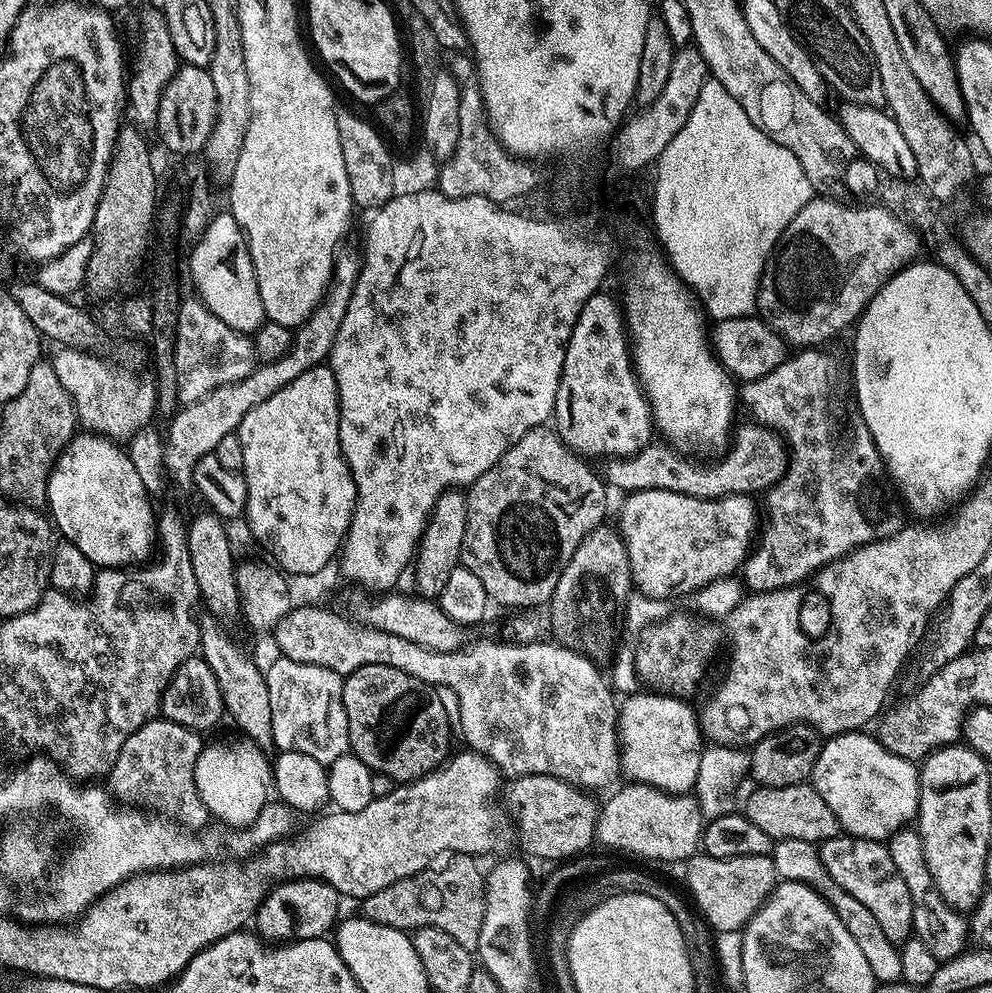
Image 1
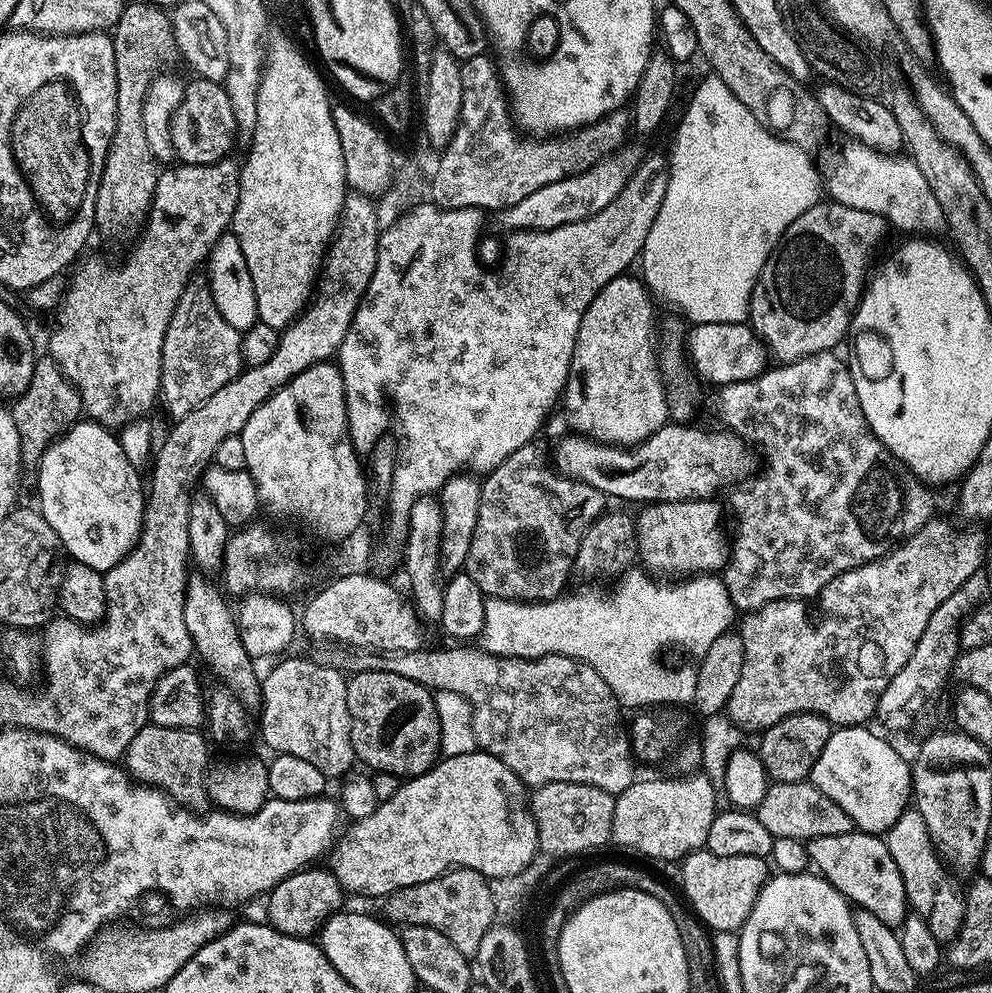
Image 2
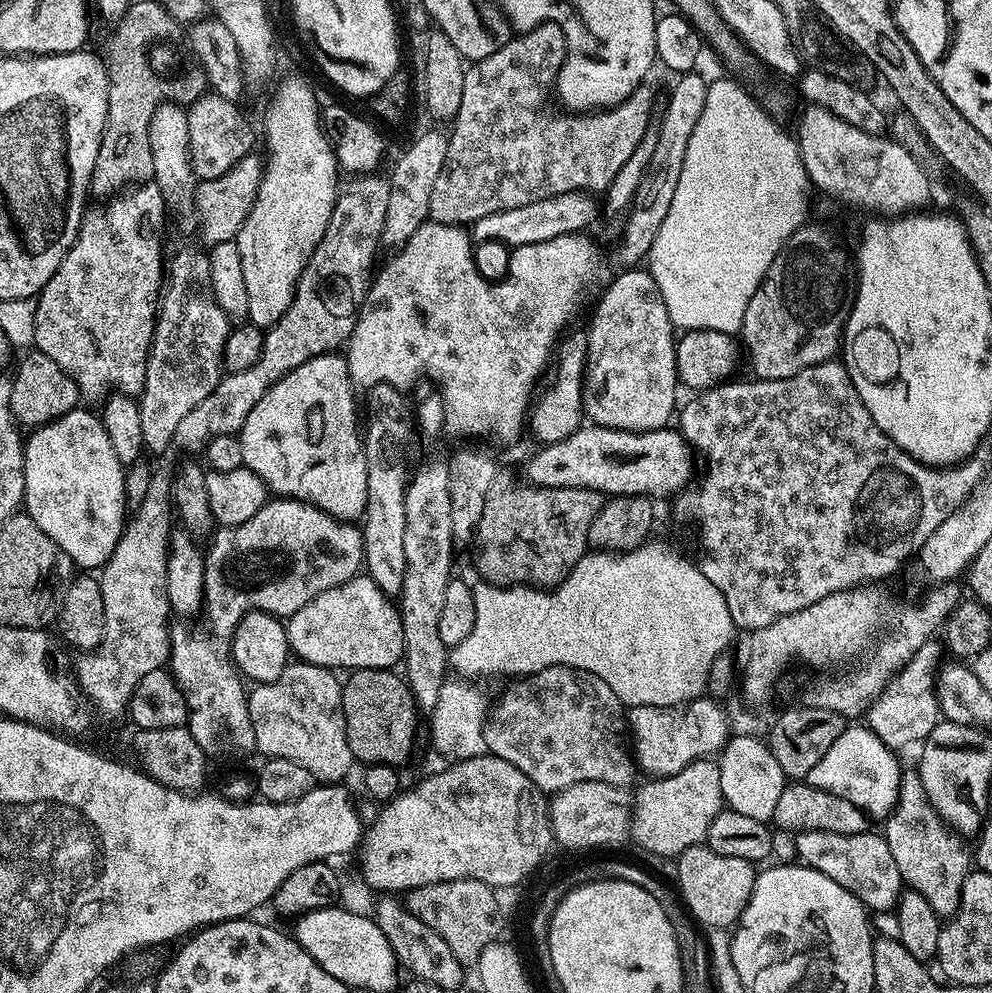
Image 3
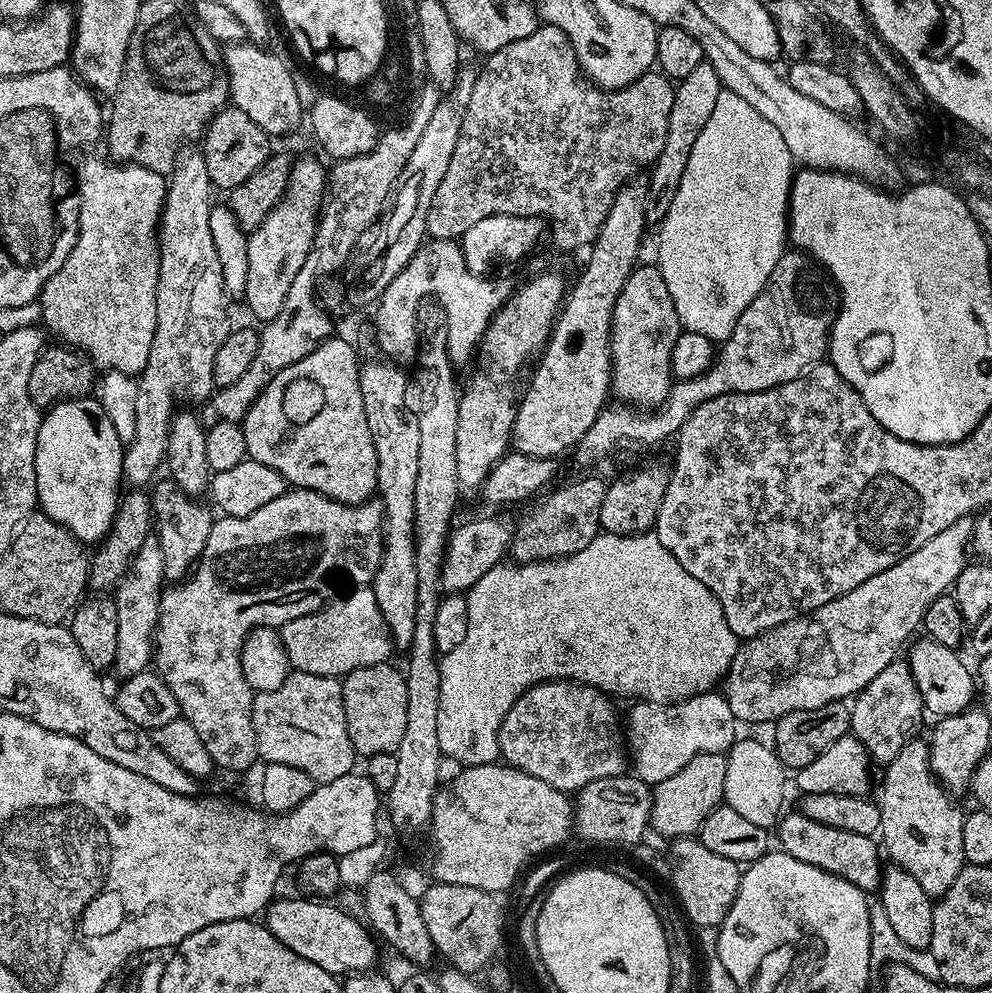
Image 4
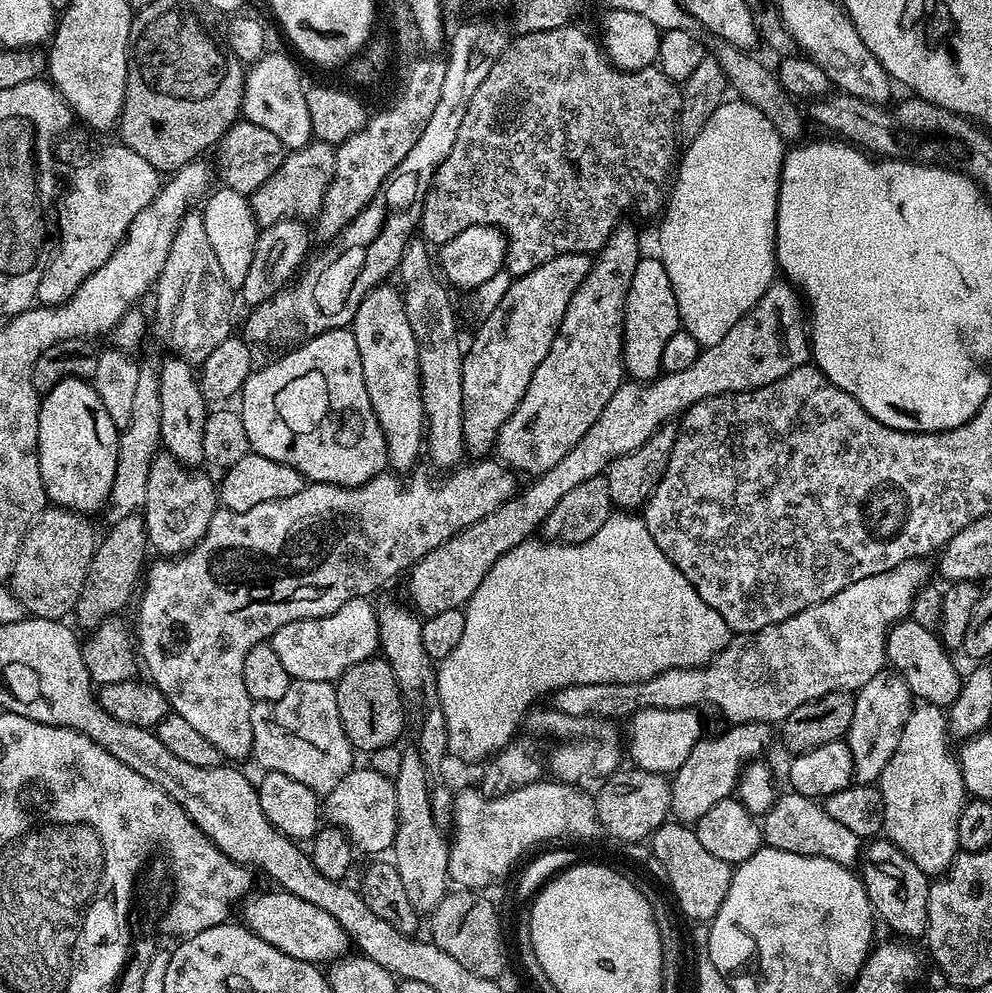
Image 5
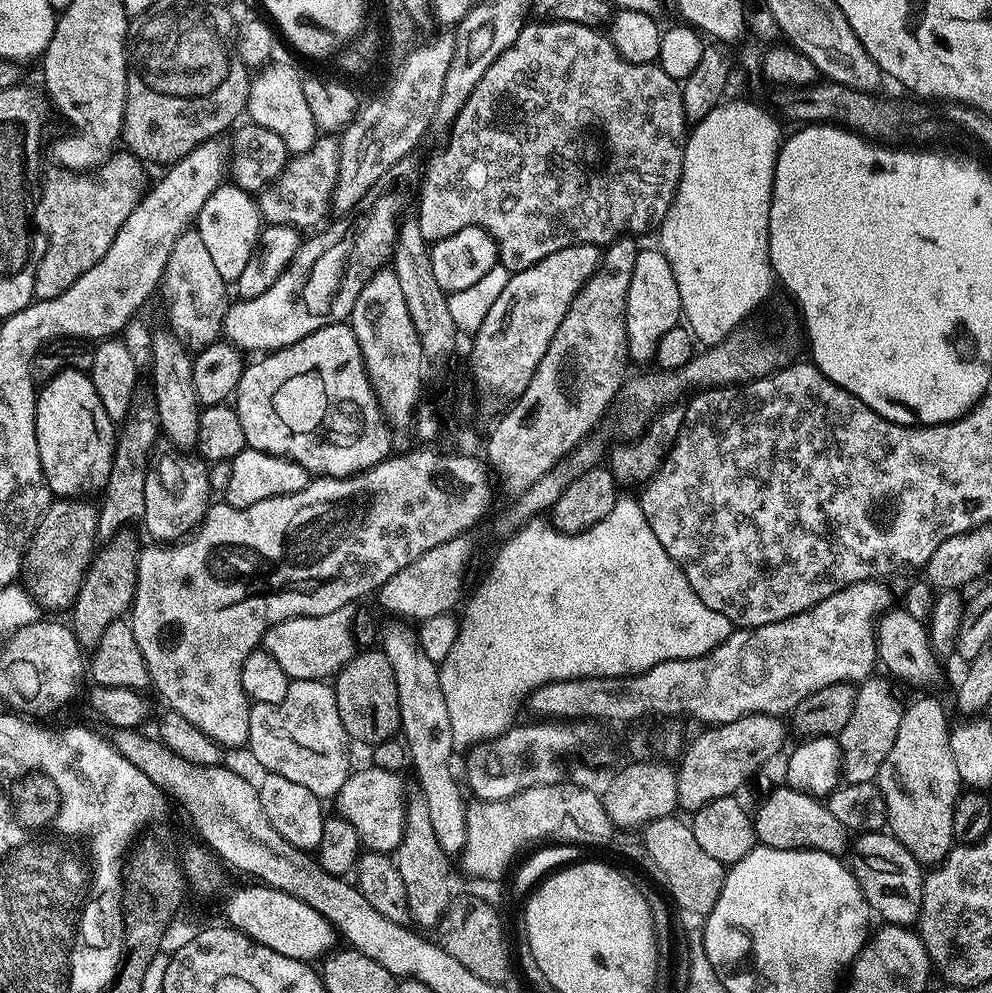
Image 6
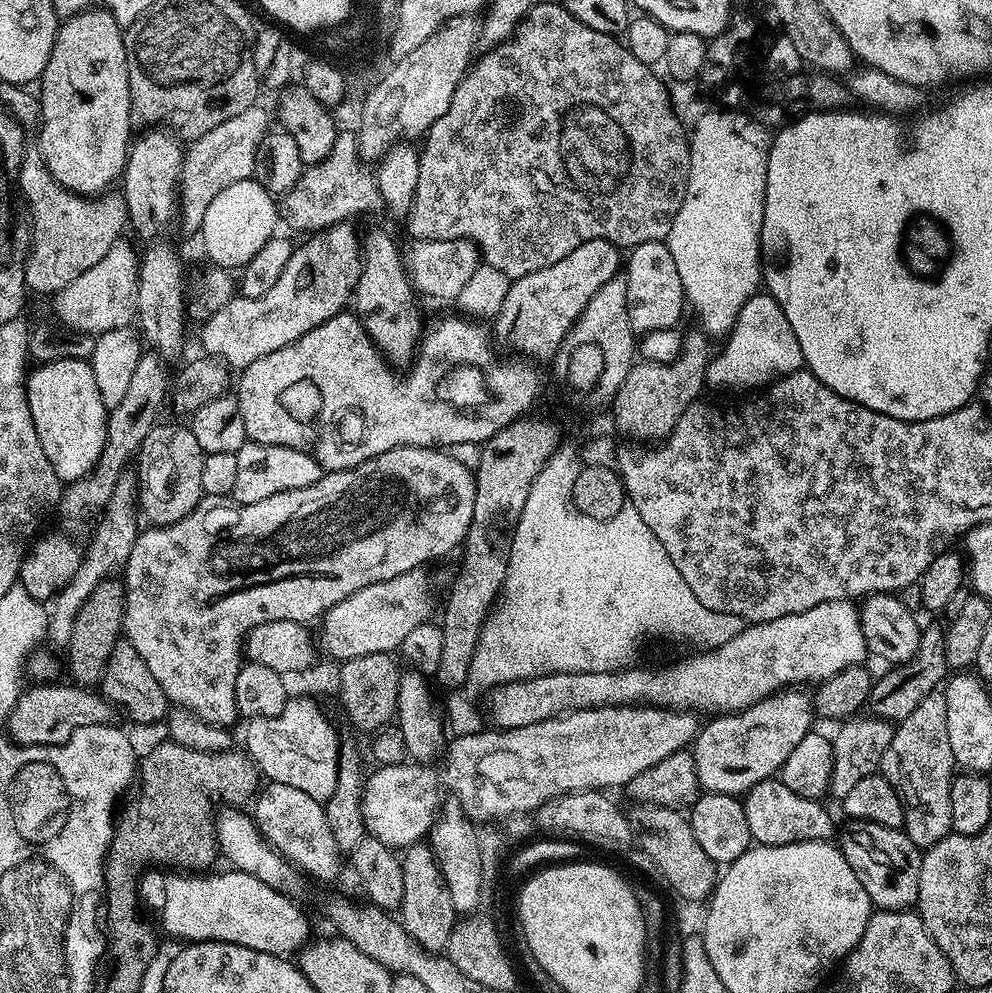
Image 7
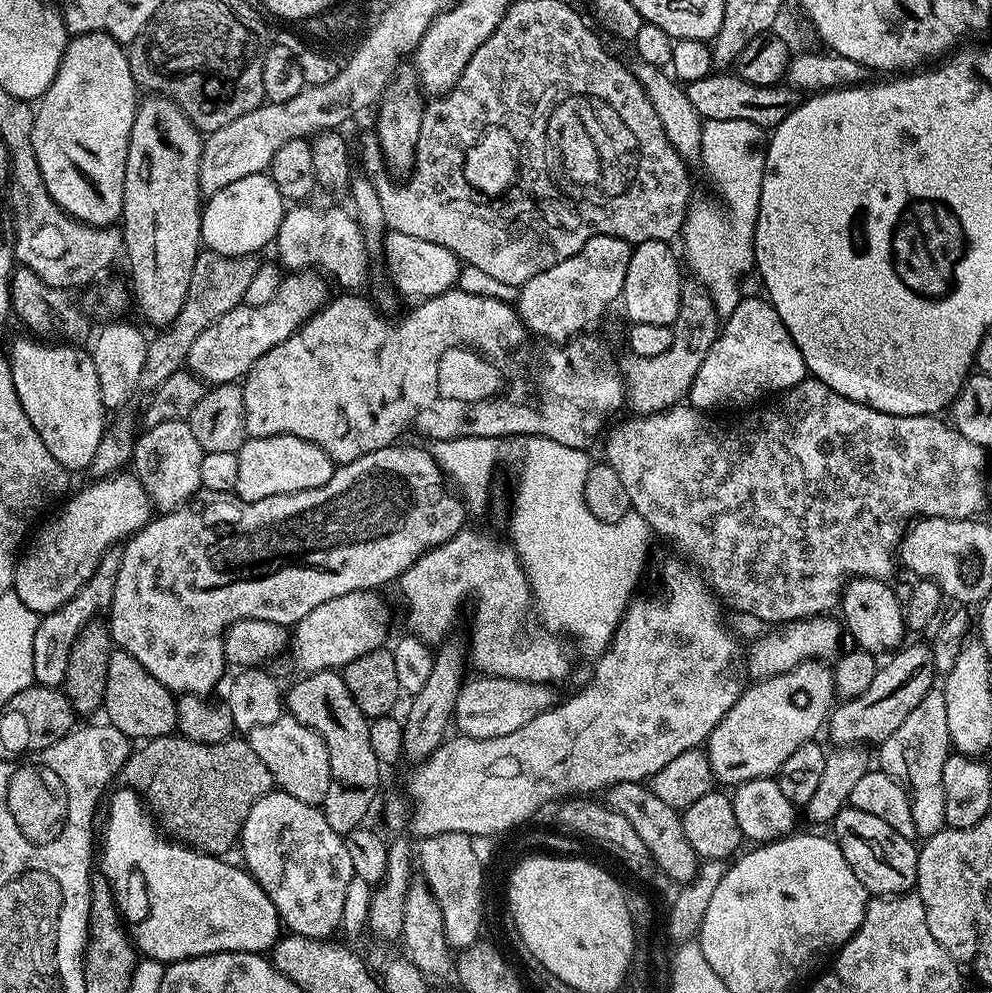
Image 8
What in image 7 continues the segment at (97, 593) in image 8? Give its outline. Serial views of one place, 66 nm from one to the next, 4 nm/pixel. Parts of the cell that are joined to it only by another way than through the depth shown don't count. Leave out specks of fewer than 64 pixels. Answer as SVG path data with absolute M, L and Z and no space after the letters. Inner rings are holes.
M130 472L120 474L114 484L110 500L104 512L99 517L99 524L92 536L92 540L85 547L83 558L78 570L75 571L71 582L53 597L48 615L47 639L52 640L60 646L67 645L71 634L74 618L83 608L83 604L90 598L95 588L110 575L114 570L119 571L129 560L130 552L134 548L134 542L140 533L140 516L138 513L139 503L139 481Z

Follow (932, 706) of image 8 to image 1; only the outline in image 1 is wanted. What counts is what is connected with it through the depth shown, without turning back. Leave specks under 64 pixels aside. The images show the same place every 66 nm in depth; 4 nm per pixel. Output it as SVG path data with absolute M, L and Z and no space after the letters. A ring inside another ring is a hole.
M905 826L886 841L890 858L894 858L894 866L898 866L898 874L906 882L906 890L910 890L912 903L912 931L930 949L930 954L938 961L950 960L965 951L970 940L970 924L965 913L951 908L942 898L930 874L930 866L926 866L926 854L922 850L922 838L915 827Z

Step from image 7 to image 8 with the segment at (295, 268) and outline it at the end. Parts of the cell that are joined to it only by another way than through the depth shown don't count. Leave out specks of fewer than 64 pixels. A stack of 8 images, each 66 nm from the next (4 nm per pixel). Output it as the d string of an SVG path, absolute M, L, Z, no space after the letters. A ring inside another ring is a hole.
M285 275L278 294L273 300L266 302L266 306L238 307L222 314L218 322L214 322L206 330L202 330L198 338L194 338L194 346L190 346L188 355L187 371L200 377L208 386L231 384L247 377L250 369L258 362L258 358L262 358L262 354L286 342L286 338L290 338L308 317L319 312L329 299L330 292L319 288L312 276L315 275Z

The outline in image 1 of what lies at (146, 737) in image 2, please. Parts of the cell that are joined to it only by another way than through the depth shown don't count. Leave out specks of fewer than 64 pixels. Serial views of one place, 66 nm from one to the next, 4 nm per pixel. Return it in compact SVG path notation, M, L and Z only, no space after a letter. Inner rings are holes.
M153 718L147 720L122 746L118 758L112 764L112 771L107 773L106 784L117 801L128 806L147 806L157 813L163 814L169 820L184 825L189 830L203 829L203 824L210 820L207 807L199 796L195 785L195 764L198 762L202 749L201 733L182 726L173 720Z

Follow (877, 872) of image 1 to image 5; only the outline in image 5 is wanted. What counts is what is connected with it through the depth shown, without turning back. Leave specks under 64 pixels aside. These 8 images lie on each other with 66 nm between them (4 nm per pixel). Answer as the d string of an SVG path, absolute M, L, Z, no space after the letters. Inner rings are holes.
M791 790L785 796L777 795L767 813L762 816L764 844L774 850L786 850L790 854L802 854L814 858L826 858L845 866L852 866L861 859L862 840L849 827L832 818L811 796L803 796Z

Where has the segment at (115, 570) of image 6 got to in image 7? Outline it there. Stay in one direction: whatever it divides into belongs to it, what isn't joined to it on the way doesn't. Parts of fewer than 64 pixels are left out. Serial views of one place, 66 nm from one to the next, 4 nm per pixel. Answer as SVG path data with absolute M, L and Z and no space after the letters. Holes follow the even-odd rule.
M107 578L95 588L90 594L90 598L86 600L80 612L74 618L71 634L66 645L68 651L68 664L66 660L66 668L70 670L69 676L77 685L81 687L93 687L99 683L104 675L105 664L110 656L110 651L116 645L116 641L121 637L124 623L124 587L123 583L116 578Z

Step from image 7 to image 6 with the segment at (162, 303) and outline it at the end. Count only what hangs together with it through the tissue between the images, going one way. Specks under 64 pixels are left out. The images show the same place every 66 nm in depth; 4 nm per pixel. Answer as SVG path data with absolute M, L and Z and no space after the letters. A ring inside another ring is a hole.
M163 326L152 336L152 396L156 399L155 419L159 431L176 446L195 446L202 405L194 390L192 361L189 349L168 326Z

